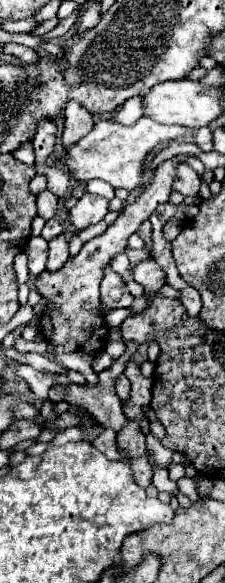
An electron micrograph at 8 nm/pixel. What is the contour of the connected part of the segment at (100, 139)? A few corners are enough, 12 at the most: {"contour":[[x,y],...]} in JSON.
{"contour":[[98,120],[62,158],[78,180],[142,188],[146,156],[192,128]]}

